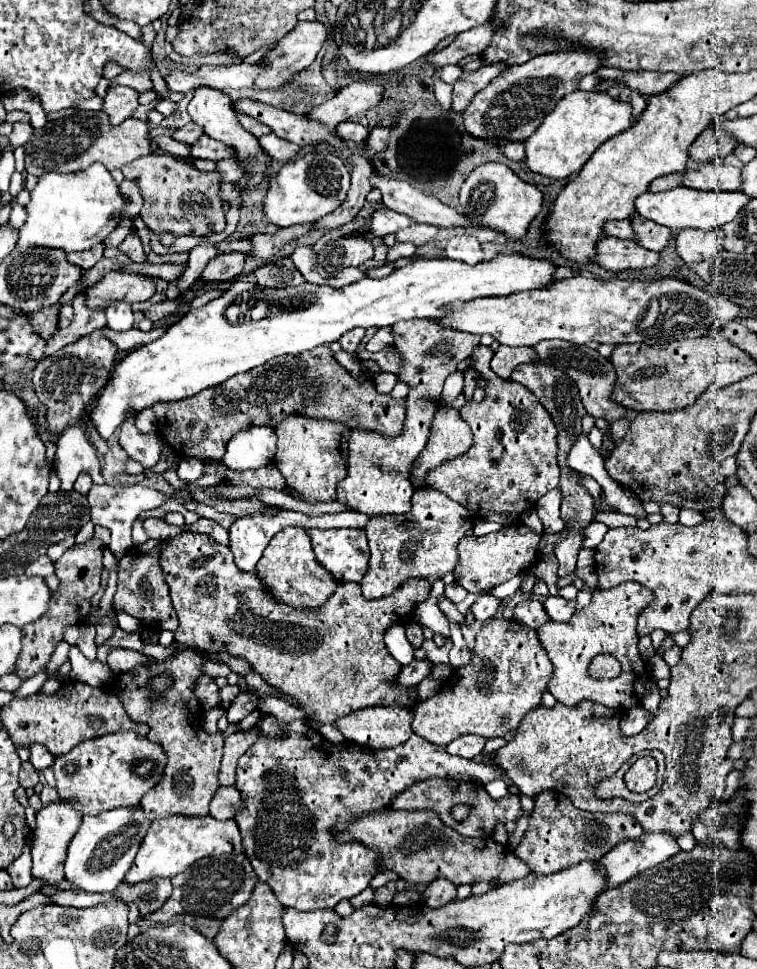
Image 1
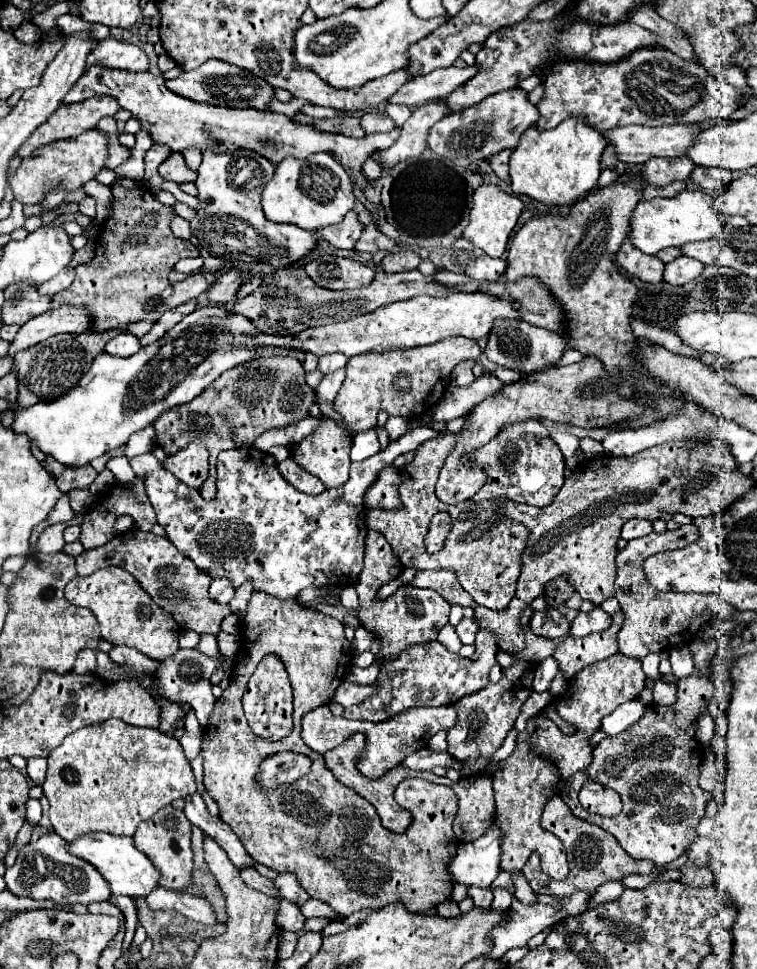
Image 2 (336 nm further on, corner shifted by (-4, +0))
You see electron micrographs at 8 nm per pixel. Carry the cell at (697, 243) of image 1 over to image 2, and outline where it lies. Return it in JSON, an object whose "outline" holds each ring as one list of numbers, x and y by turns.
{"outline":[[679,256,677,260,673,260,665,266,665,276,663,278,673,286,683,286,685,282,691,282,697,276,701,276,703,268,705,268,703,262,693,260,689,256]]}

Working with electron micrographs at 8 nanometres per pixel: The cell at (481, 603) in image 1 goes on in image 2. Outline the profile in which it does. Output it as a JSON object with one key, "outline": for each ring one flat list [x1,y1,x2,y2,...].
{"outline":[[463,618,457,626,455,626,459,638,463,644,473,644,475,642,475,634,479,630,479,622,475,618]]}

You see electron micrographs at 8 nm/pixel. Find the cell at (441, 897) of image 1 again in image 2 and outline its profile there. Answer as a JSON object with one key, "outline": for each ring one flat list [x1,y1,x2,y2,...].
{"outline":[[453,900,439,902,439,904,435,906,435,912,437,912,439,916,443,916,443,918,453,918,453,916,459,916,459,914,461,914,457,902,453,902]]}

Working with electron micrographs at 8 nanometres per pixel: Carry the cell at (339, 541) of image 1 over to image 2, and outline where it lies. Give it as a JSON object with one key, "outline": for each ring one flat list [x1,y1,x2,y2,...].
{"outline":[[419,426,407,434,403,434,399,440,391,442,387,448,379,450,375,456,353,462,351,464,351,478,331,490,325,490,323,494,309,496,293,488,289,482,283,480,283,476,277,472,277,462,255,448,231,448,221,452,217,458,216,471,216,496,213,500,205,500,199,496,197,488,191,488,177,480,169,470,163,468,163,464,153,456,153,452,141,454,131,460,131,468,137,476,145,480,145,492,155,508,157,522,167,530,167,538,175,544,179,552,189,556,203,572,209,572,211,578,217,576,229,576,233,580,233,586,239,588,245,580,255,582,255,590,263,590,267,594,273,594,277,598,295,598,305,588,347,588,357,584,359,574,363,570,363,552,365,552,365,536,367,536,367,524,365,514,367,508,363,504,363,494,377,478,377,472,385,466,389,466,395,458,413,452,419,444,423,444,429,438,435,438,439,434,433,426]]}

